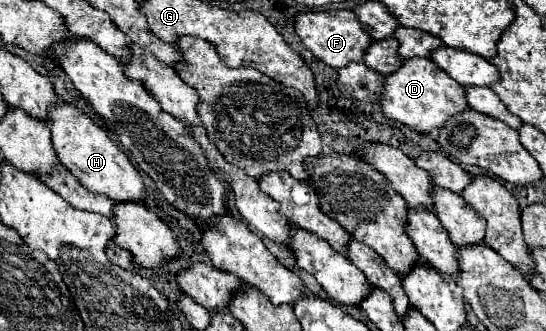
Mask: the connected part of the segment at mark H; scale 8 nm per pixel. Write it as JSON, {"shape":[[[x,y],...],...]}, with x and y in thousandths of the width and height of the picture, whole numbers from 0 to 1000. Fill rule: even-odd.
{"shape":[[[112,314],[108,326],[93,332],[93,423],[101,435],[101,459],[108,459],[108,483],[123,508],[130,508],[130,526],[145,538],[145,550],[163,568],[174,586],[192,586],[211,610],[262,610],[269,580],[258,526],[247,514],[247,502],[236,489],[233,465],[222,459],[222,447],[196,411],[196,399],[178,381],[159,344],[141,332],[130,314]]]}

